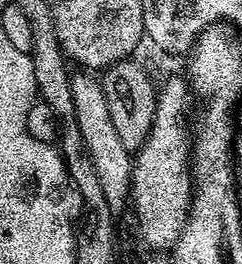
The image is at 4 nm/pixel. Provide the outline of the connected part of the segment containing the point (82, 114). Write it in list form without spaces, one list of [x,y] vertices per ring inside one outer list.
[[[77,70],[70,78],[70,93],[74,93],[74,109],[78,121],[78,133],[82,133],[85,149],[90,153],[90,161],[94,163],[94,173],[98,173],[98,182],[102,185],[102,193],[106,197],[106,205],[114,213],[120,213],[123,207],[129,206],[131,193],[131,175],[133,156],[122,145],[118,133],[114,130],[114,121],[110,121],[110,109],[106,105],[106,93],[102,89],[100,79],[91,70]]]

